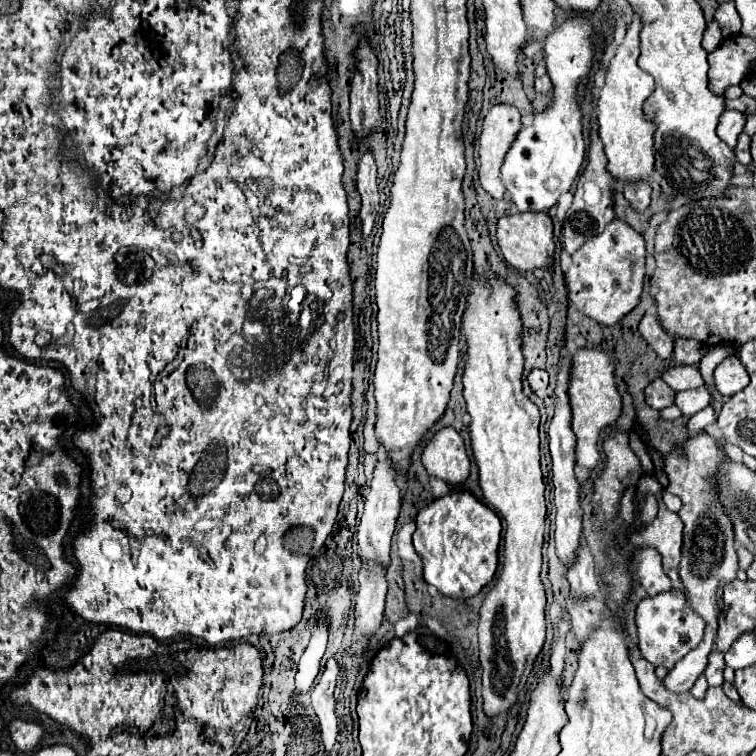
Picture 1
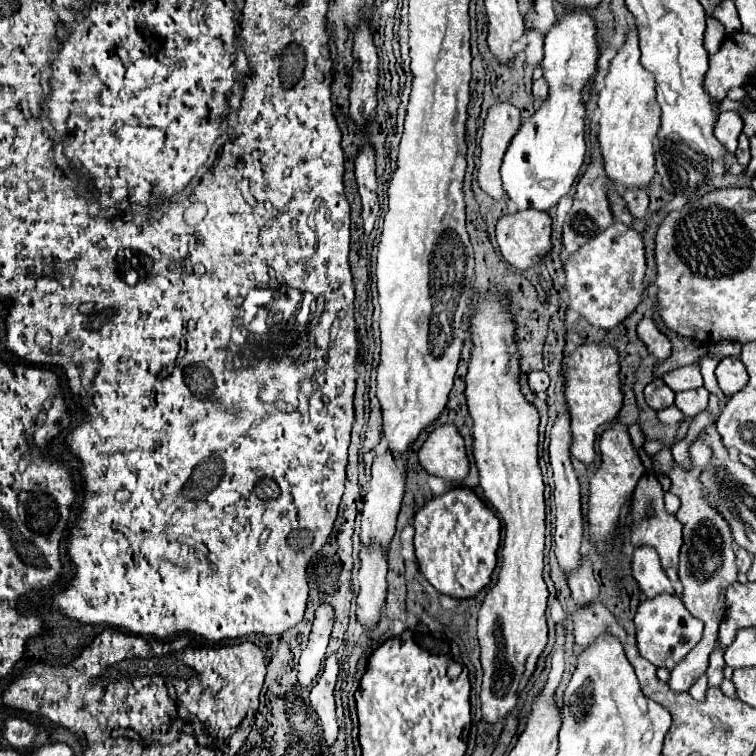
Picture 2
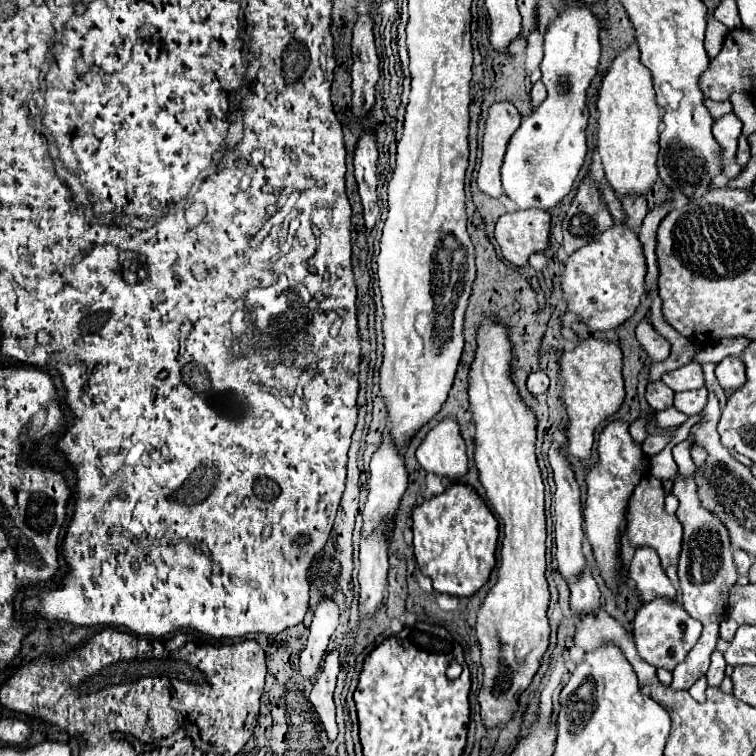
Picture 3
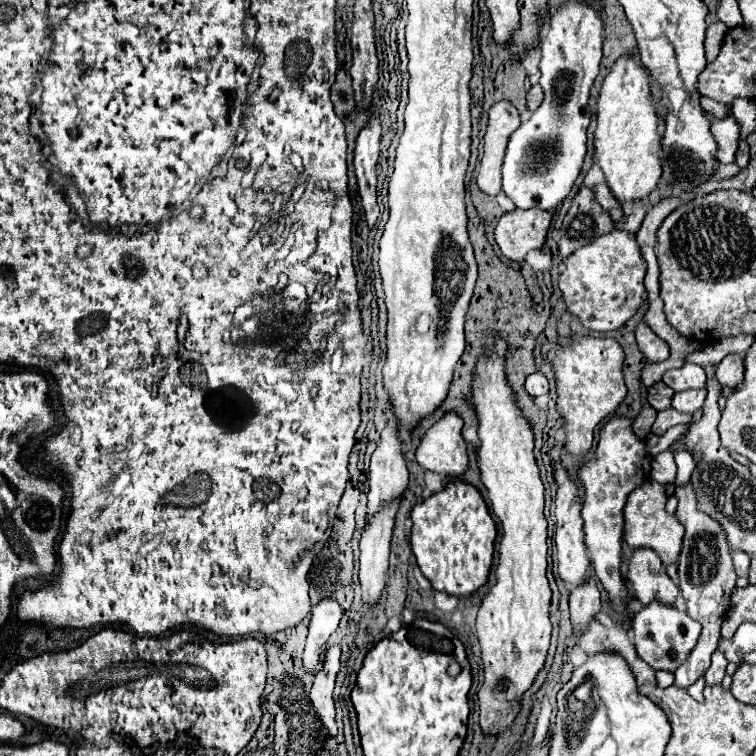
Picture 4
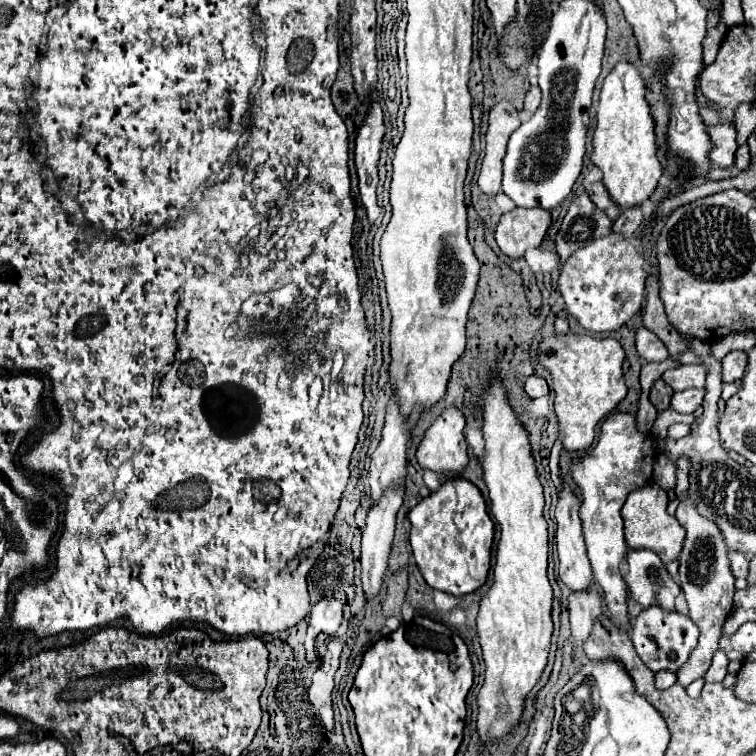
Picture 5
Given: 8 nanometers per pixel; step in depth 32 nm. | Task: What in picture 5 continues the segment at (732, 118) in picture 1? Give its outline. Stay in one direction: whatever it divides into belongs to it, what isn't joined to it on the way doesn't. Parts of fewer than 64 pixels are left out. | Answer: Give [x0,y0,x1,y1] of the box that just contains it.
[708,124,738,168]

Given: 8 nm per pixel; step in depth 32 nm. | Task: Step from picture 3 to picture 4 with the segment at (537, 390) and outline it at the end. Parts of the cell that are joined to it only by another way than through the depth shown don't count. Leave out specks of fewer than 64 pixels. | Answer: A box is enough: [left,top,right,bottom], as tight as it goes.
[526,372,548,398]

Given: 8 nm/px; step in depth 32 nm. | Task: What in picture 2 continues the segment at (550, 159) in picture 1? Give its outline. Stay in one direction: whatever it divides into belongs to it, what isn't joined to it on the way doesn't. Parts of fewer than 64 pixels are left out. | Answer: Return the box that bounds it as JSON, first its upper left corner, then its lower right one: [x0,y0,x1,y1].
[502,10,598,210]

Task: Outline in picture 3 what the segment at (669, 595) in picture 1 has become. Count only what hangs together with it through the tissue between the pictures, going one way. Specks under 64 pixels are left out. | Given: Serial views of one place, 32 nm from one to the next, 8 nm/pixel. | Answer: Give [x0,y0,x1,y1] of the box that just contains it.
[634,598,702,670]

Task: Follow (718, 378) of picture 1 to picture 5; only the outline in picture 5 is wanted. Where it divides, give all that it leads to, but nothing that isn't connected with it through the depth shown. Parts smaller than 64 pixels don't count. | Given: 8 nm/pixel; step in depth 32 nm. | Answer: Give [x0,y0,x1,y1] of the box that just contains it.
[720,352,748,382]

